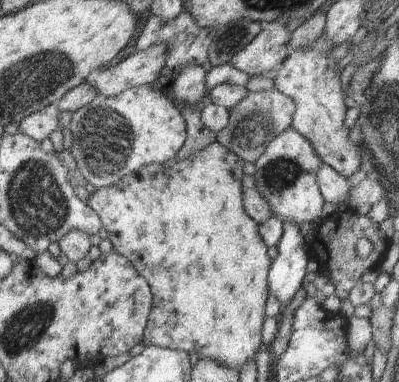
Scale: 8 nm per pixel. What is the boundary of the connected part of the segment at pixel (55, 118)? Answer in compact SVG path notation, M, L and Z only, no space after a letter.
M57 103L49 104L47 107L29 114L19 123L20 133L28 135L31 139L41 143L47 139L59 126L60 111Z

